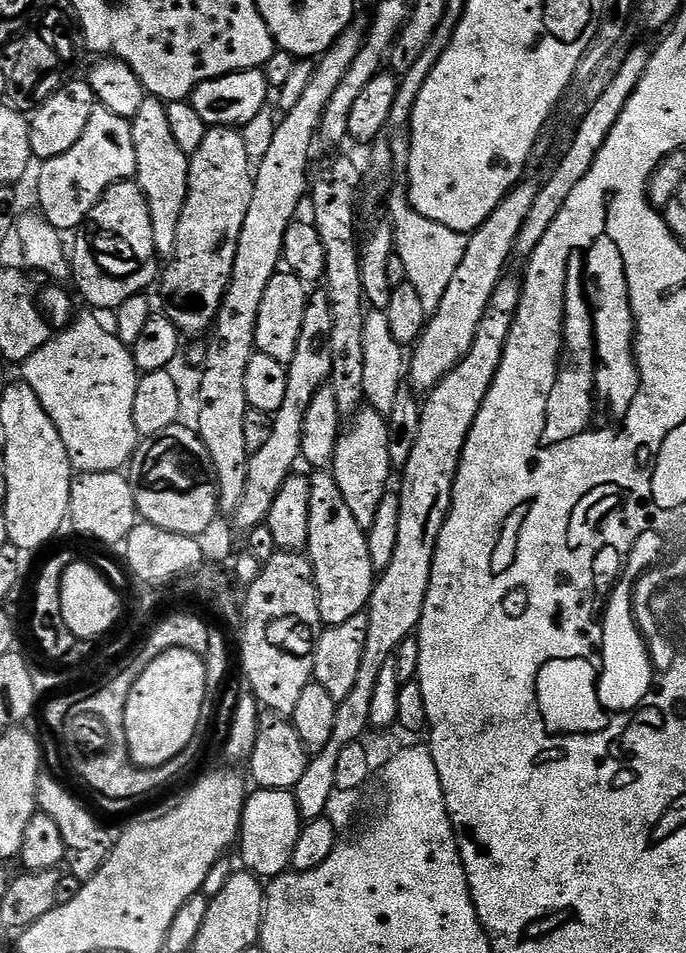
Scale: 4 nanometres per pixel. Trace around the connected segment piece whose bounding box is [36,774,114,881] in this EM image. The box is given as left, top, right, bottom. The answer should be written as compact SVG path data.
M41 774L38 778L36 807L39 811L50 814L50 818L54 818L54 823L60 828L62 838L66 842L64 859L67 871L82 881L94 878L94 874L102 870L102 866L112 854L113 833L108 833L107 826L70 789L63 788L48 774Z

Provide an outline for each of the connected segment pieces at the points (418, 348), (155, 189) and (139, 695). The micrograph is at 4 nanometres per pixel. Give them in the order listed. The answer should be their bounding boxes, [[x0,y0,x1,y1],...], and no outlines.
[[406,178,541,394],[130,98,189,258],[124,649,207,769]]

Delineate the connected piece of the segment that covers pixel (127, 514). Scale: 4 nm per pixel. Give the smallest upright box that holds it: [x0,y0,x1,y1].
[68,471,138,545]

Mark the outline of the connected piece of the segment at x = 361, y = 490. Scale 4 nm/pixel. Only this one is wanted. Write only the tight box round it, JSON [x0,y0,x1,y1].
[330,406,394,530]

